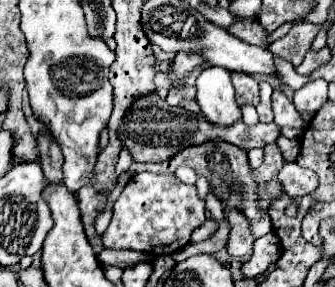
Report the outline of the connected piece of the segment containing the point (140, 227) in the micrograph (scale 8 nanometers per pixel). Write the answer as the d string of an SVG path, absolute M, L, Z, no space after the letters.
M141 172L135 174L123 192L119 194L115 202L115 212L113 220L103 234L103 246L111 250L137 250L137 252L147 252L147 254L173 254L185 244L191 242L191 234L195 228L199 228L207 218L205 218L205 202L197 196L197 188L183 184L175 174L149 174Z

